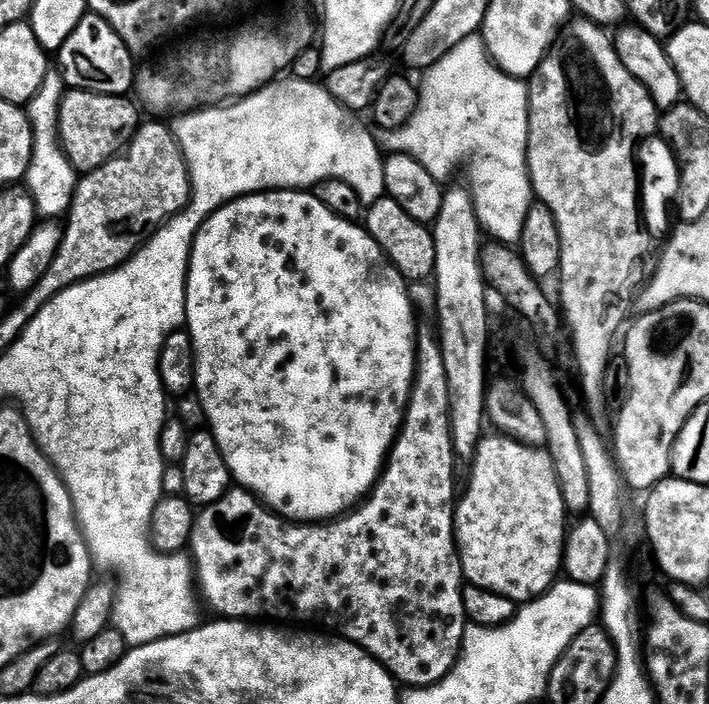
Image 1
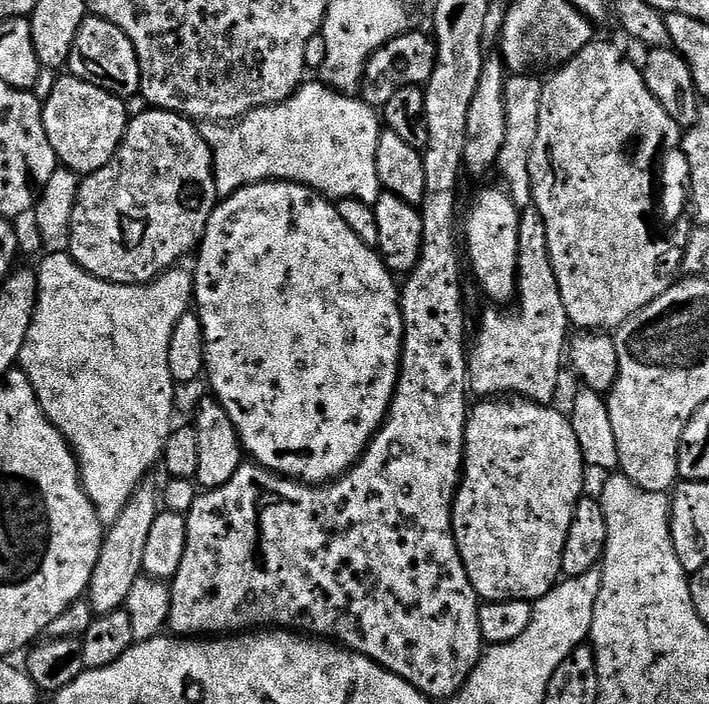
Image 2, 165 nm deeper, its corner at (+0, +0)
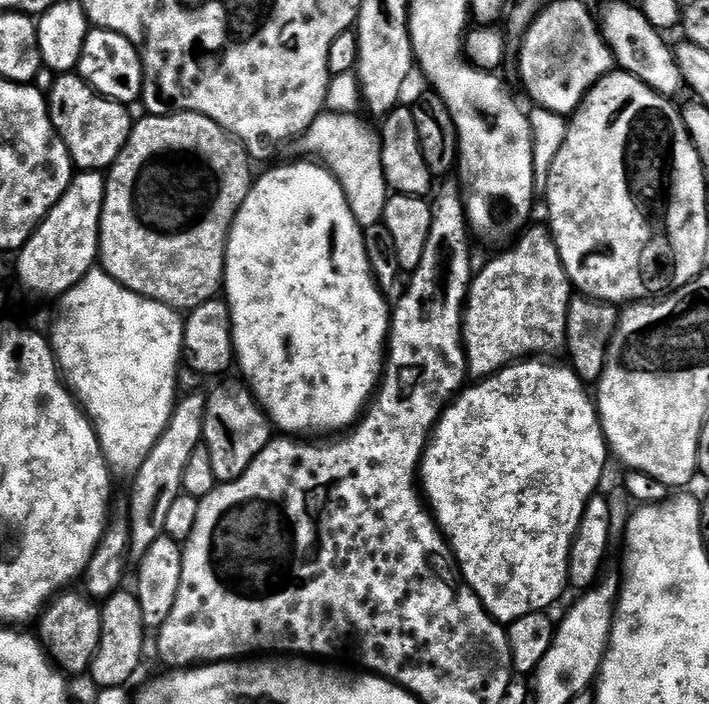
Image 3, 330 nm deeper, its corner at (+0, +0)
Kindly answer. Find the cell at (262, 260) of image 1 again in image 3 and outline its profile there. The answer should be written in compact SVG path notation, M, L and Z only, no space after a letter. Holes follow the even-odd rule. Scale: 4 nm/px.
M311 162L312 164L284 164L281 168L272 168L269 172L264 172L260 177L255 177L254 183L249 187L246 198L240 203L240 209L230 221L226 243L224 245L224 283L222 285L222 296L228 305L228 318L230 321L230 329L232 335L232 345L235 348L235 363L240 364L239 375L243 377L249 388L252 390L253 396L256 397L261 408L264 409L269 421L277 429L280 428L284 434L300 434L296 432L340 432L351 429L353 425L359 421L362 413L365 411L366 405L373 399L374 393L377 391L378 385L382 379L382 369L386 363L386 345L388 343L388 333L390 331L390 304L384 301L385 293L376 282L375 276L372 275L372 267L368 261L366 254L366 246L364 245L364 229L360 227L360 223L354 218L354 214L348 205L346 194L342 190L342 186L336 181L335 176L319 162Z

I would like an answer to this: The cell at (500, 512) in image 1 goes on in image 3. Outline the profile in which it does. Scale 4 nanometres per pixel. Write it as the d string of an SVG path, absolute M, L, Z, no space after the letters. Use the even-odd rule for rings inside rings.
M525 358L507 368L500 369L493 376L485 376L471 388L465 387L444 409L444 415L436 422L436 427L424 450L424 458L420 461L418 473L423 495L430 505L430 511L440 529L444 533L449 548L458 565L458 571L465 584L472 589L474 595L484 603L485 610L493 620L507 626L518 618L526 618L526 614L544 612L563 594L568 582L568 556L572 552L572 540L580 525L584 507L593 496L597 495L600 479L604 476L604 459L609 459L610 449L604 438L604 430L600 426L598 409L590 392L587 392L585 381L576 375L571 366L564 368L560 364L547 364L544 358Z

